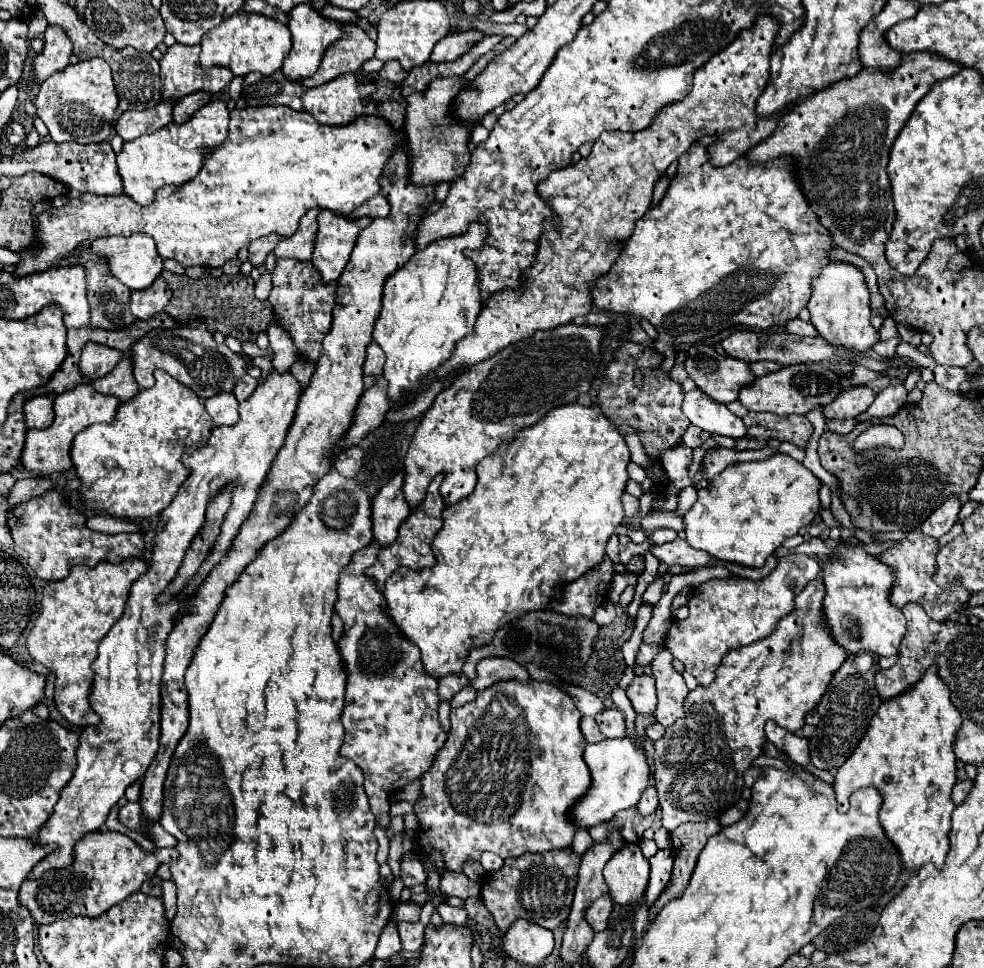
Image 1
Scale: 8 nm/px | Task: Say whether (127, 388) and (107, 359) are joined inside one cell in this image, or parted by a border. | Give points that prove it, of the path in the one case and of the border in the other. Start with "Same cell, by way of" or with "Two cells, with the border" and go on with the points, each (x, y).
Two cells, with the border (91, 382), (99, 380), (112, 372), (124, 354)

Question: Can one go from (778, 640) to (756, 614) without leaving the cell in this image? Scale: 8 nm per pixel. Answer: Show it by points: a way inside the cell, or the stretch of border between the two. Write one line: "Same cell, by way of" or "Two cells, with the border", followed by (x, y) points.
Two cells, with the border (735, 650), (770, 636), (776, 629), (778, 622), (784, 616), (794, 611), (795, 599)

